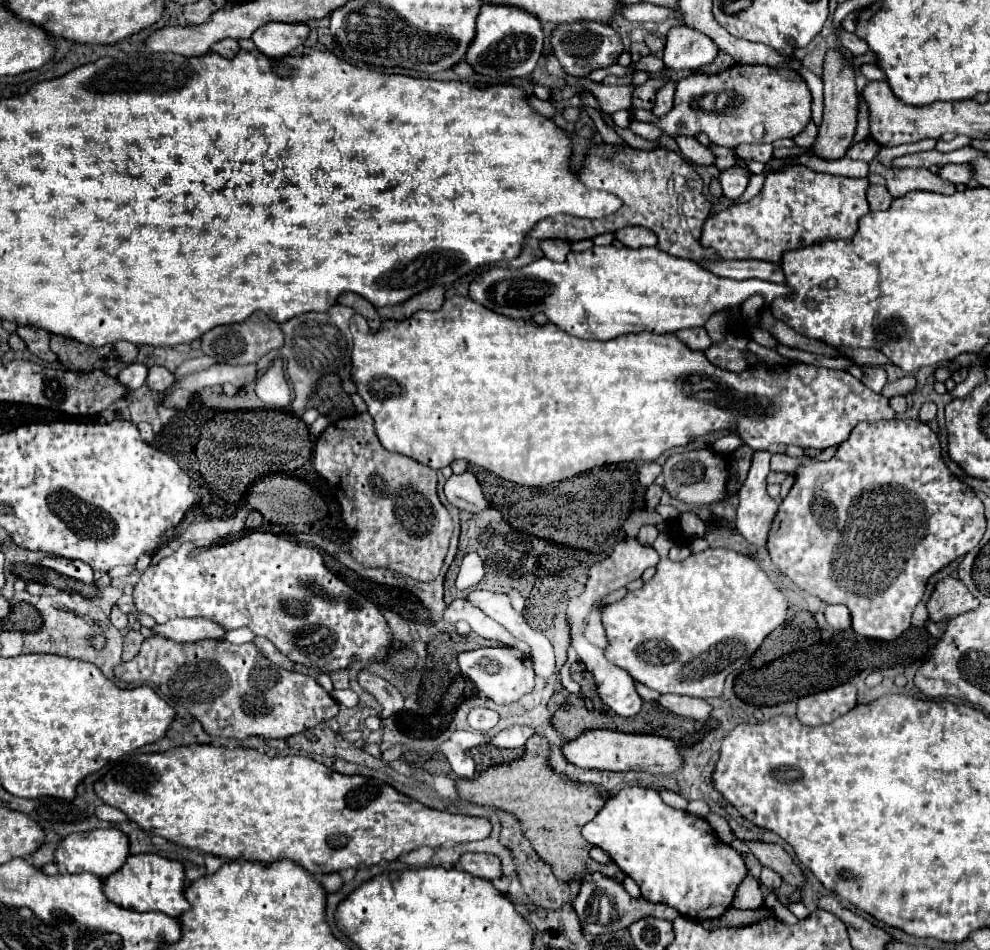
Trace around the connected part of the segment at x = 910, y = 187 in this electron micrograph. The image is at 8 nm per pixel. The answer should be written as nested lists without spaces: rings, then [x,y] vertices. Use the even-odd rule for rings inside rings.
[[[876,160],[869,162],[870,173],[882,175],[886,179],[886,187],[892,193],[892,197],[902,197],[910,191],[936,191],[936,193],[954,193],[956,187],[950,181],[938,179],[934,173],[928,169],[916,169],[916,167],[906,167],[906,169],[894,169],[894,167],[884,167]]]

